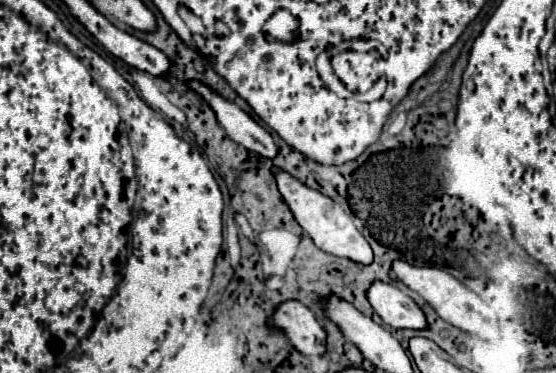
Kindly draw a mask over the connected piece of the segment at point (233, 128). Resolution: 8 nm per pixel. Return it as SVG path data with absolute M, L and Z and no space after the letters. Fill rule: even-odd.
M195 80L189 84L189 88L199 92L209 102L209 106L217 114L221 128L227 132L227 136L231 140L235 140L237 144L245 146L247 150L251 150L263 158L275 158L279 154L279 148L277 148L273 136L263 126L259 126L249 114L245 114L239 106L221 98L219 94L211 92L205 84L199 84Z

